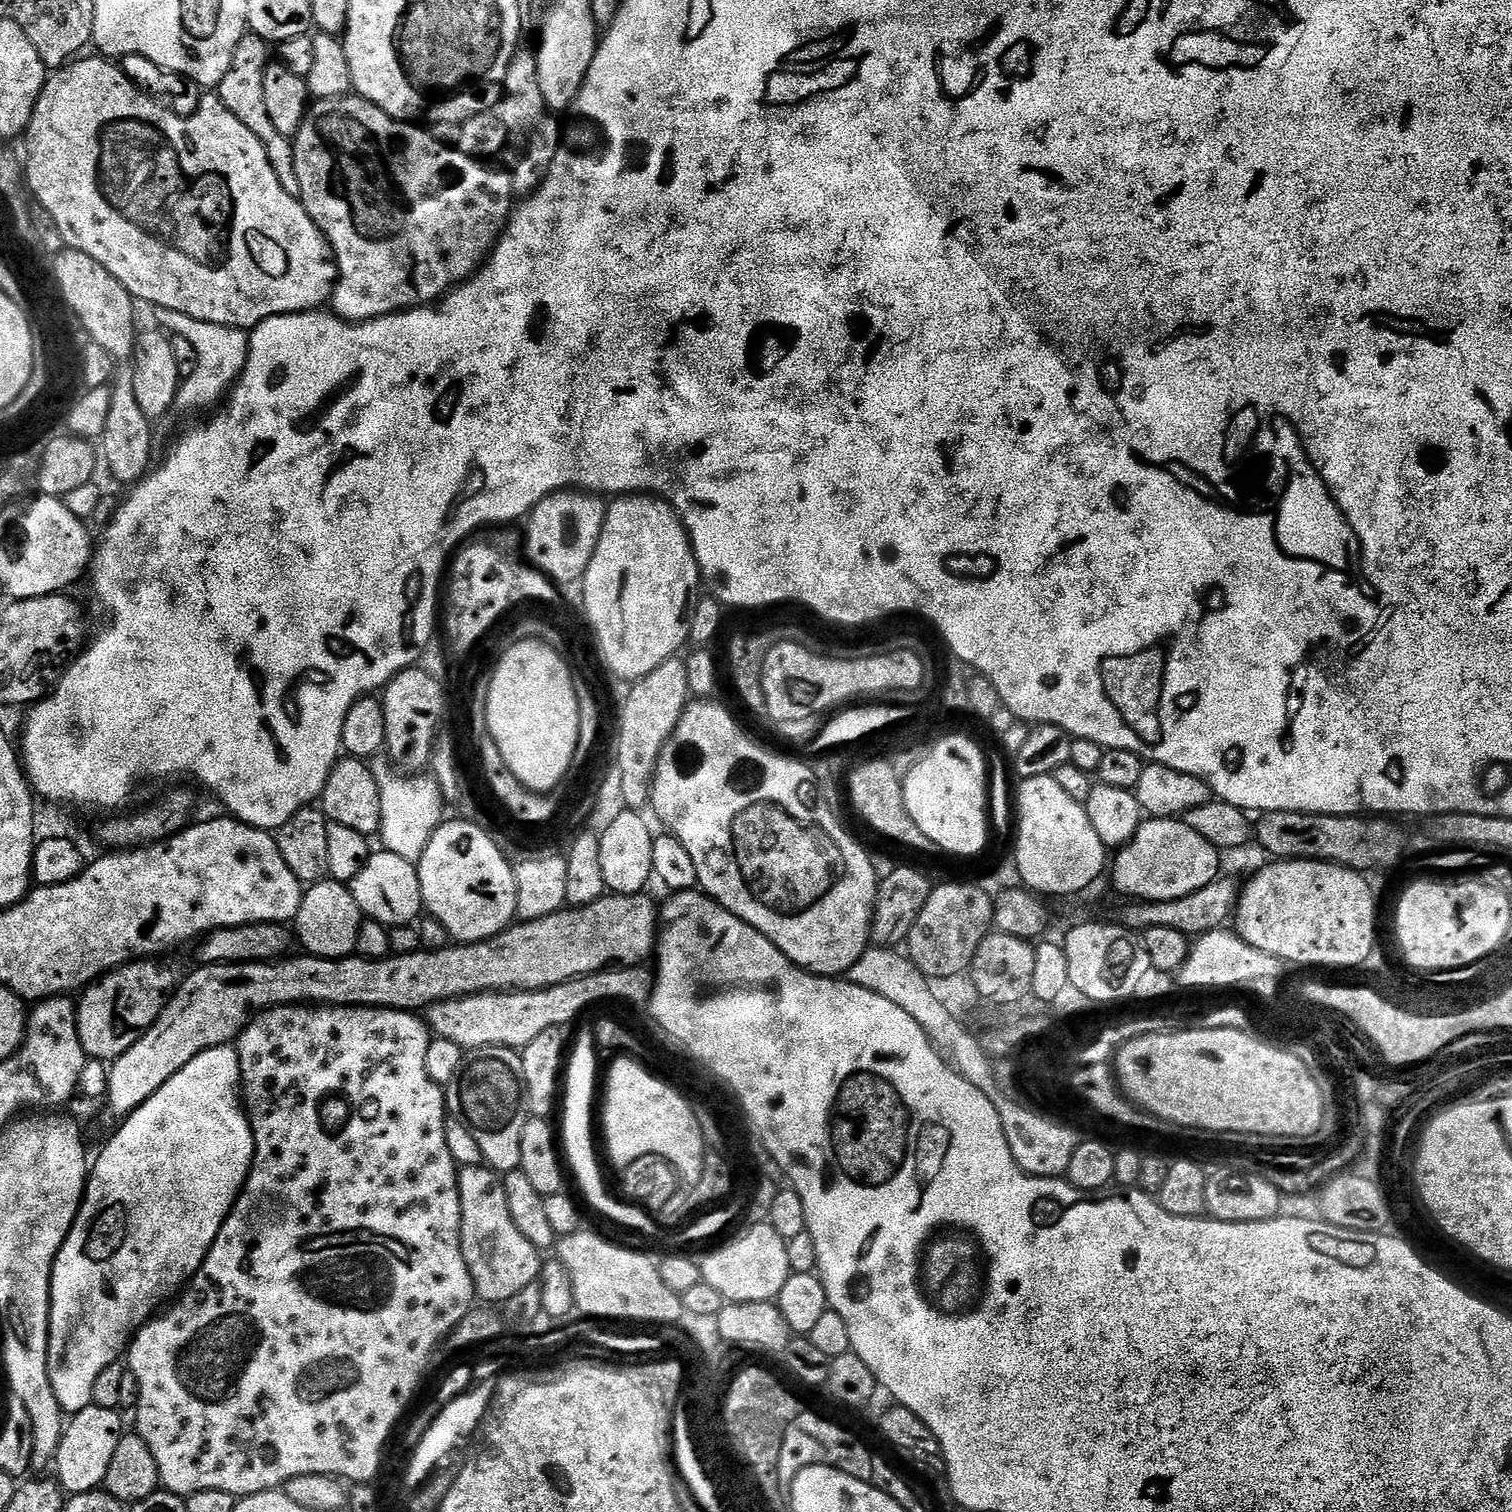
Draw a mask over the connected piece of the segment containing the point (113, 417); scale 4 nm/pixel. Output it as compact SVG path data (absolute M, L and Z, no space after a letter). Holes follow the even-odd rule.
M124 378L121 384L113 383L110 391L110 414L106 414L106 430L98 441L102 460L108 463L108 472L120 484L135 486L148 475L153 467L152 460L152 428L153 421L142 414L142 409L134 398L134 386L131 379ZM104 451L104 456L103 452Z

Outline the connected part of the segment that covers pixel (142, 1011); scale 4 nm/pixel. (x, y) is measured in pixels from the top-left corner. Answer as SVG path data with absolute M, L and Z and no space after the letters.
M149 958L125 964L83 989L76 1009L76 1021L85 1057L103 1062L116 1060L126 1054L126 1050L130 1050L130 1046L134 1046L150 1026L154 1026L178 987L175 974L160 963L164 962Z

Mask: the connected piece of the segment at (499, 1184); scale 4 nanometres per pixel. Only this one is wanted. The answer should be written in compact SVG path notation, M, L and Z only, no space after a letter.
M484 1164L460 1168L458 1198L462 1206L462 1258L466 1258L470 1278L474 1278L476 1295L485 1305L502 1306L514 1298L514 1294L539 1281L541 1249L530 1246L530 1241L518 1231L518 1226L514 1226L501 1173L493 1172Z

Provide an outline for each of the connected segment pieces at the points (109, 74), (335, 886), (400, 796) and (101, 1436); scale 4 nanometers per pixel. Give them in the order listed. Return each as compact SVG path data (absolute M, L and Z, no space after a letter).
M92 54L89 60L84 59L65 64L45 79L44 89L28 123L28 161L22 164L22 176L27 191L28 188L32 191L31 199L50 214L65 245L82 254L90 254L90 258L94 258L94 262L118 278L118 282L122 282L122 286L137 301L145 300L152 308L178 310L178 314L187 314L202 322L251 330L263 320L275 316L311 312L327 305L332 287L336 284L336 261L332 259L328 241L316 223L308 217L299 199L282 190L282 182L278 182L278 174L274 174L274 166L270 166L270 158L266 158L266 146L262 146L258 137L247 126L242 126L242 122L238 122L230 110L226 110L219 95L201 95L200 105L192 114L179 116L167 103L132 84L130 77L111 59L96 54Z
M325 878L311 885L305 891L302 898L302 906L298 910L294 921L294 936L300 939L300 944L305 953L309 956L321 956L324 960L342 960L346 956L355 953L356 943L358 942L358 930L362 923L362 913L358 902L354 902L354 894L351 887L346 884L339 884L337 880Z
M387 763L384 764L375 765L374 768L382 798L382 822L378 833L379 839L384 839L383 847L387 851L398 854L398 858L419 862L430 838L445 819L446 801L435 779L405 778L393 771Z
M93 1406L75 1413L65 1423L54 1457L54 1476L65 1493L80 1496L83 1492L97 1491L103 1485L106 1470L110 1470L110 1461L118 1450L118 1442L122 1442L126 1435L124 1420L119 1415L121 1413L117 1409Z

